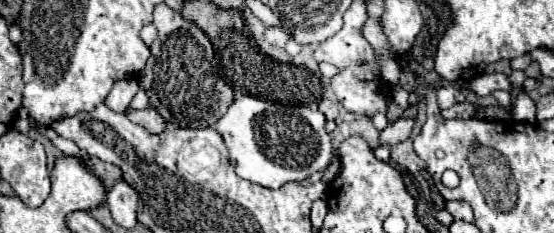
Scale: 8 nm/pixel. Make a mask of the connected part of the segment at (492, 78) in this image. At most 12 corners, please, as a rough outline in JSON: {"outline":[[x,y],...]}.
{"outline":[[484,73],[470,81],[470,89],[484,97],[498,89],[512,93],[504,73]]}

